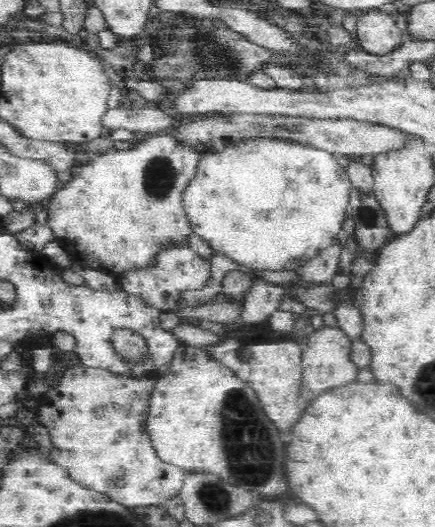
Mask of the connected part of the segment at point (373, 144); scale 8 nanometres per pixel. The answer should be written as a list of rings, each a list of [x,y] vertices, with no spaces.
[[[220,113],[208,114],[189,121],[167,134],[176,145],[192,149],[198,155],[216,154],[225,148],[241,145],[243,142],[268,139],[296,142],[333,154],[337,157],[380,154],[402,146],[405,134],[386,126],[362,123],[350,119],[313,119],[305,116],[289,117],[266,114]]]

